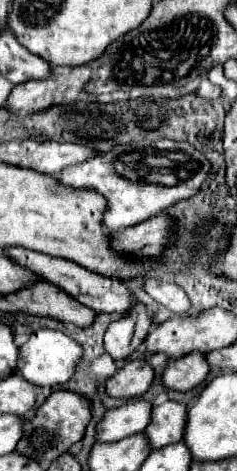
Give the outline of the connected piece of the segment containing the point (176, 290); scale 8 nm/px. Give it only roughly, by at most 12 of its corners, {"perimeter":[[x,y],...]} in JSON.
{"perimeter":[[147,279],[143,289],[177,315],[191,303],[185,291],[167,281]]}

